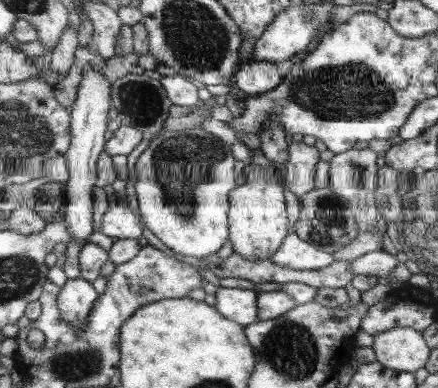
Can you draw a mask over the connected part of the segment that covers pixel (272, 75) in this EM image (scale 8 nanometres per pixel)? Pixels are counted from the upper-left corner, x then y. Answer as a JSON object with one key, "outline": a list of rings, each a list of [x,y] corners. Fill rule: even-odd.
{"outline":[[[251,61],[238,66],[233,84],[246,96],[259,96],[272,91],[281,81],[284,67],[271,62]]]}

